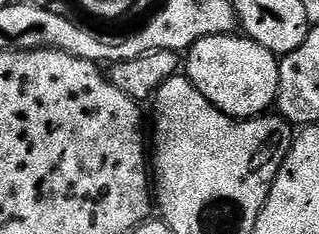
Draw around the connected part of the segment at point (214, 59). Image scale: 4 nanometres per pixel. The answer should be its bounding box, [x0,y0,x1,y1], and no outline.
[184,35,281,119]

